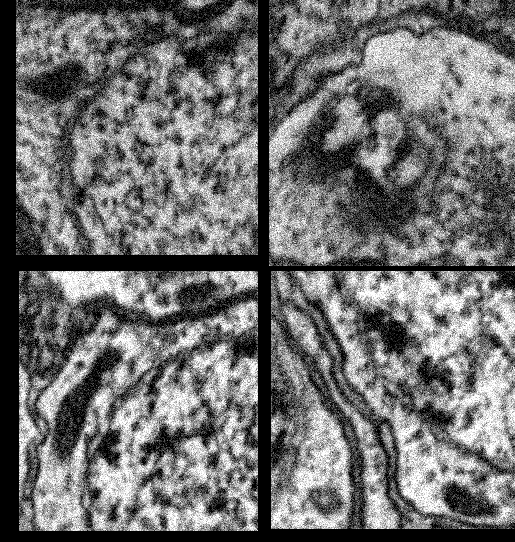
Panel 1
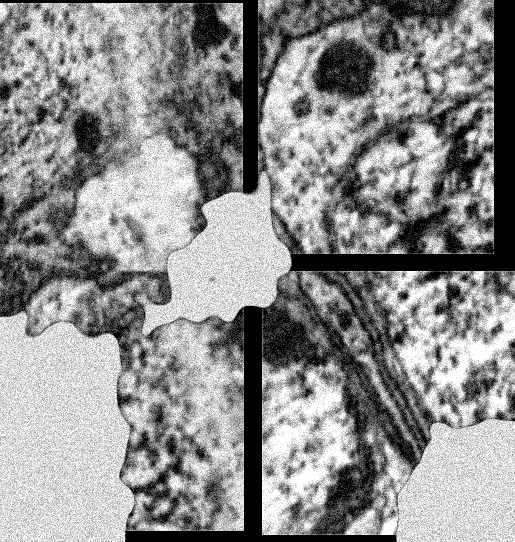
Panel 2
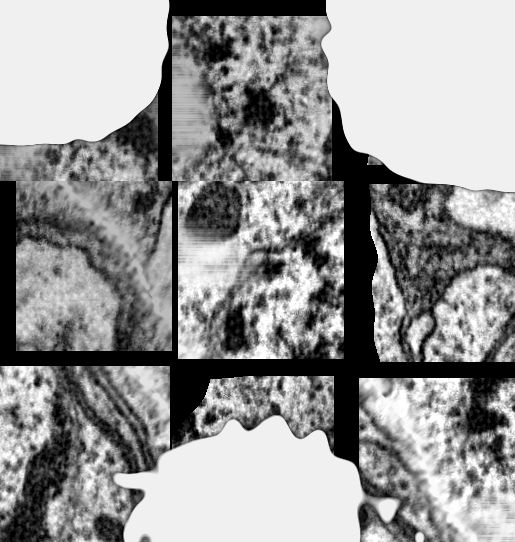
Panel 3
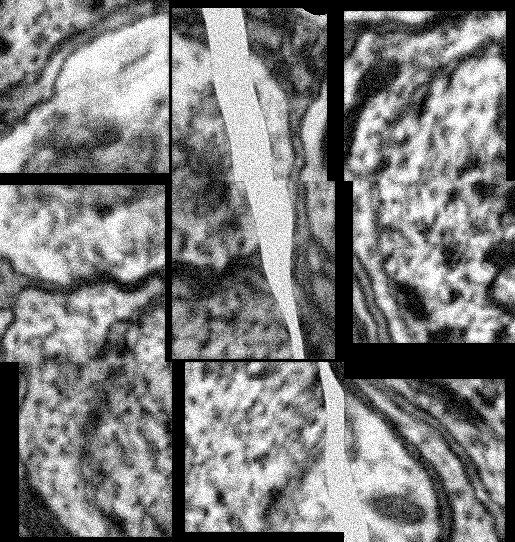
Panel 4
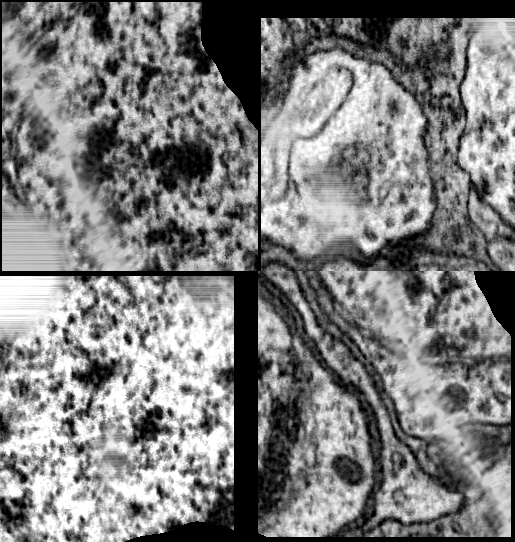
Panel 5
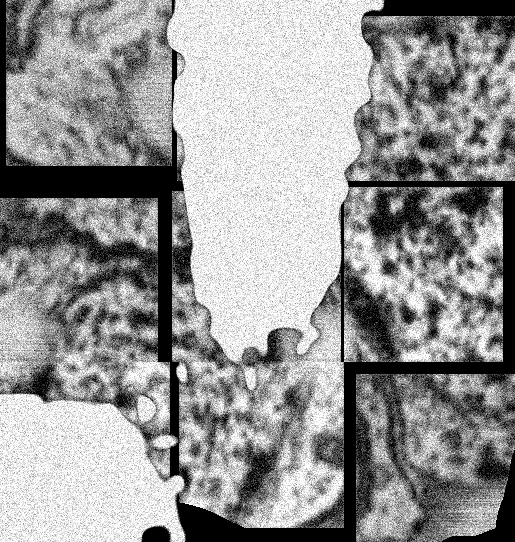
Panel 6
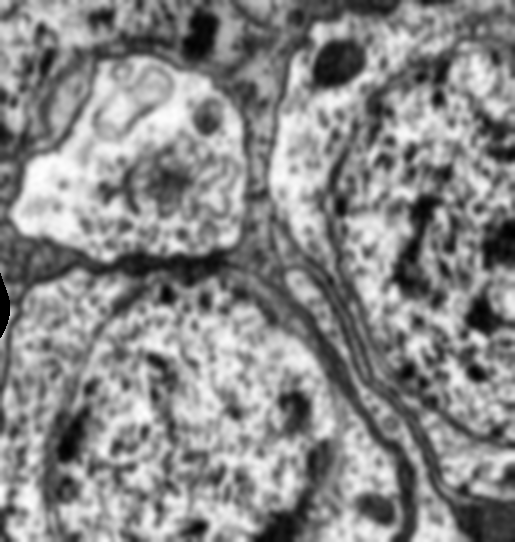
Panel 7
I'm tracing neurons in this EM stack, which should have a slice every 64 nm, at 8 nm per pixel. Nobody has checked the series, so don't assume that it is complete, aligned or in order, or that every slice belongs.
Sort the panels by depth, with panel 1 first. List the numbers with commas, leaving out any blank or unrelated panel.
1, 4, 6, 7, 5, 3, 2

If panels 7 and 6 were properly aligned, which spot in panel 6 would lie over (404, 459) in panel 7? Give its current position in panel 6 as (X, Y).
(377, 428)

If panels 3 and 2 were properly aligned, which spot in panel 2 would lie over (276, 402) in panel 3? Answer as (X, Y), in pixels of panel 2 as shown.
(83, 84)

